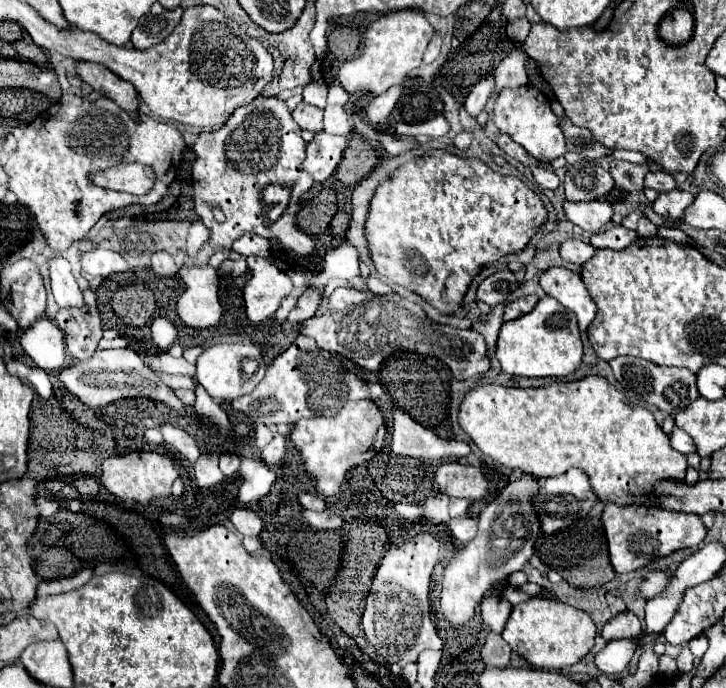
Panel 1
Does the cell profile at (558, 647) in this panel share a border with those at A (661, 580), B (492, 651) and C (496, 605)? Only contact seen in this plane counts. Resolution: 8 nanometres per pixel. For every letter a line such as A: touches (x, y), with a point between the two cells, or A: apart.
A: apart
B: touches (507, 643)
C: touches (506, 620)

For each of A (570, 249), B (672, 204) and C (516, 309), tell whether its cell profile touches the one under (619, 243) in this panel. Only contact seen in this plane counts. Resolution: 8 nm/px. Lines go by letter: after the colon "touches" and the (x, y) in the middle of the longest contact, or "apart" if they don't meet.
A: touches (591, 244)
B: apart
C: apart

